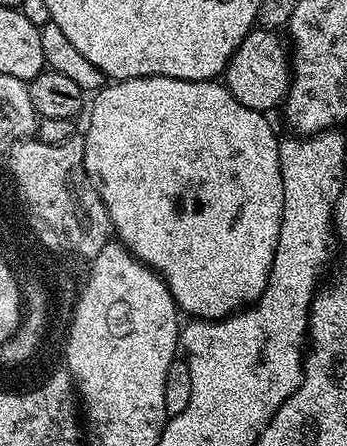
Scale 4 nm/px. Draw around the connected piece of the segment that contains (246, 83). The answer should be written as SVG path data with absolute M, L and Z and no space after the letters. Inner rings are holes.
M254 27L239 43L239 47L230 55L225 65L223 84L225 88L243 103L243 107L270 111L278 108L279 102L288 92L291 80L291 61L281 50L281 41L276 37L276 32L265 27Z

